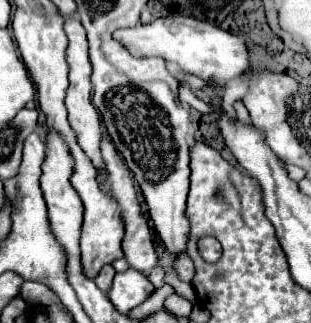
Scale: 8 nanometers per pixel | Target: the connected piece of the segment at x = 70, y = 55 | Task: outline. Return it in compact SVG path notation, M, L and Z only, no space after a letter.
M69 16L69 20L65 20L65 34L69 38L69 48L67 48L67 64L69 64L69 88L67 88L67 96L65 96L65 106L69 112L69 124L77 134L77 142L83 148L83 152L91 158L91 162L101 170L101 174L105 176L105 162L101 158L99 152L99 142L101 142L101 120L99 120L99 112L95 110L95 106L91 104L91 64L89 64L89 54L87 54L87 38L85 38L85 30L81 26L81 22L77 20L77 16Z

